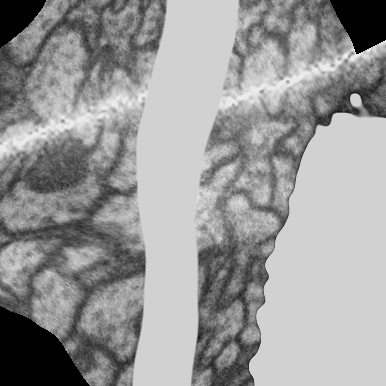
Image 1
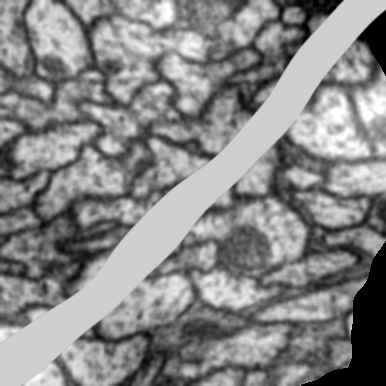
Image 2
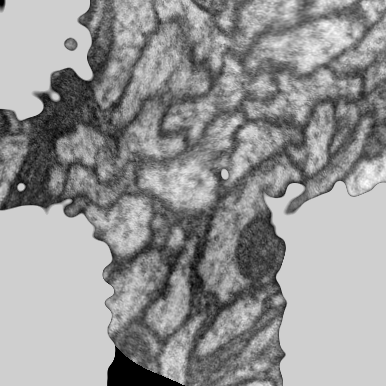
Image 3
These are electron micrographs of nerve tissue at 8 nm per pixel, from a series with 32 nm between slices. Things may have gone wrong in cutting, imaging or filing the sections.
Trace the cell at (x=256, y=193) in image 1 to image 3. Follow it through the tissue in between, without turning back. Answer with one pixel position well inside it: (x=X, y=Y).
(x=236, y=84)

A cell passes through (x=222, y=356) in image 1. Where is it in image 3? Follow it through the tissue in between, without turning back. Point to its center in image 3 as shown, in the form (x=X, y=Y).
(x=56, y=184)

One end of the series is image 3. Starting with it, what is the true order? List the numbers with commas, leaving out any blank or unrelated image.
3, 2, 1

